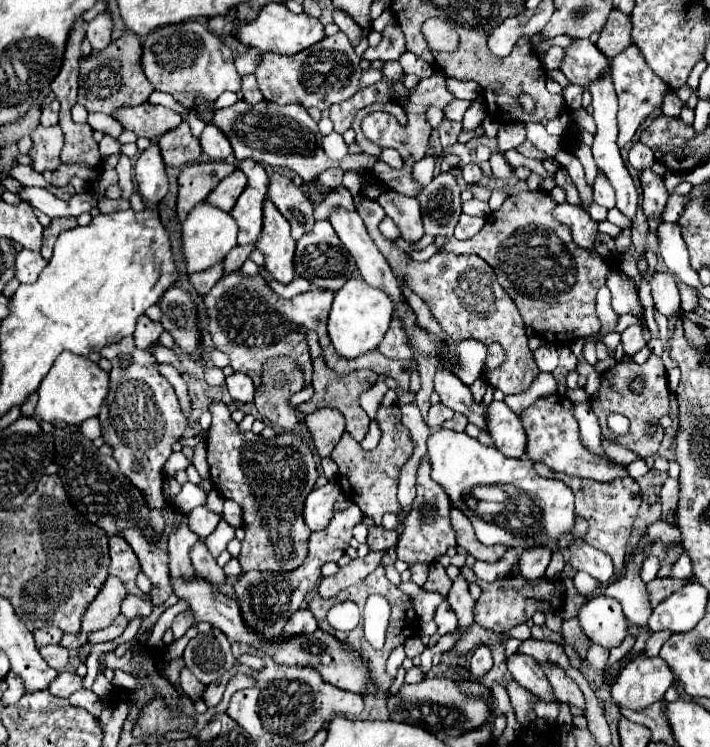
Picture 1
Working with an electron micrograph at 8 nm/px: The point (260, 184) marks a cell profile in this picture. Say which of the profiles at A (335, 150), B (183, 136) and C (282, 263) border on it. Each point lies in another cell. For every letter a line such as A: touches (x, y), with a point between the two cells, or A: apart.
A: apart
B: apart
C: touches (262, 219)

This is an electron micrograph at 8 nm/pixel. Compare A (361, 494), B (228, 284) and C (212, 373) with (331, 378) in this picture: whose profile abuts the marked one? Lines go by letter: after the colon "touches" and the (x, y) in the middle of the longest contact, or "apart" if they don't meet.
A: touches (352, 437)
B: touches (310, 356)
C: apart

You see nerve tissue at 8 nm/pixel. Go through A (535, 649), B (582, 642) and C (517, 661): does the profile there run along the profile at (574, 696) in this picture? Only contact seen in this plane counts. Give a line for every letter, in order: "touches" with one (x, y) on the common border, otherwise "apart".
A: touches (554, 664)
B: apart
C: touches (549, 682)

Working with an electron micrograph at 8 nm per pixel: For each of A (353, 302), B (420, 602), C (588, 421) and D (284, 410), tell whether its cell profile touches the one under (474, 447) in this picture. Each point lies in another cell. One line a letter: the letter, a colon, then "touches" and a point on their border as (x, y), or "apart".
A: apart
B: apart
C: apart
D: apart

